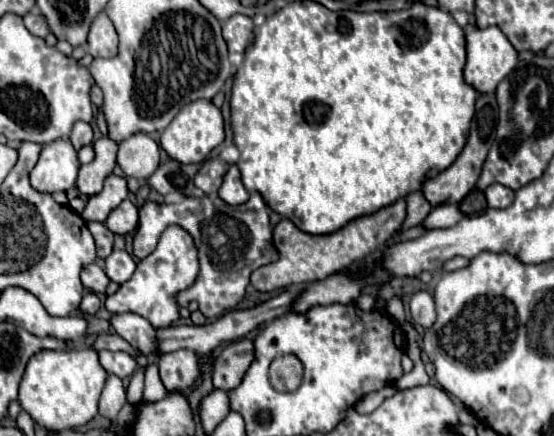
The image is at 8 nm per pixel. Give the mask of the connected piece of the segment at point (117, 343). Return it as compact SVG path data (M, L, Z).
M99 334L97 338L95 338L95 342L93 342L93 348L95 350L125 350L125 352L129 352L131 356L137 356L139 354L139 350L135 350L133 346L129 346L123 338L119 338L117 334Z

